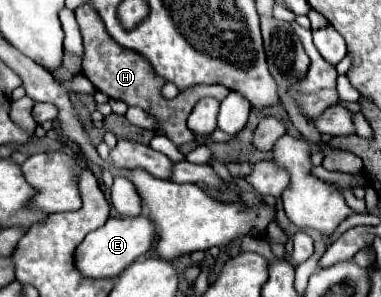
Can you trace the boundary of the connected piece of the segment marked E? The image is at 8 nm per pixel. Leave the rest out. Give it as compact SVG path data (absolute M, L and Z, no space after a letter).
M148 215L138 217L112 217L100 229L86 235L86 239L76 249L76 267L92 279L100 277L118 277L126 267L132 265L138 257L154 247L156 225Z

